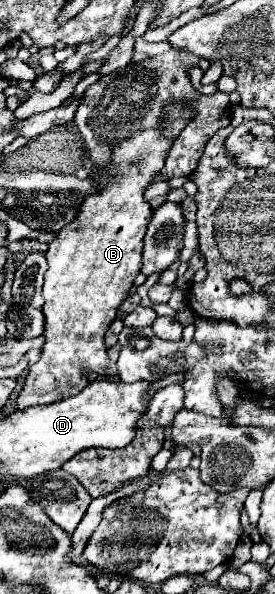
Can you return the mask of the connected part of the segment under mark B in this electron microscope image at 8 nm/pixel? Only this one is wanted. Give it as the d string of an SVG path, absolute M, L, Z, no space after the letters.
M182 102L168 104L164 108L166 118L166 130L160 134L158 130L144 130L122 142L114 150L114 166L102 168L102 176L106 178L106 186L96 196L90 196L82 202L82 208L74 222L66 224L54 242L50 242L50 248L46 252L48 258L48 272L44 276L44 306L42 312L46 316L44 326L44 344L40 348L40 360L30 366L30 372L24 380L24 386L16 398L16 408L24 410L28 406L38 406L46 402L58 402L62 398L72 396L80 388L86 388L90 384L88 376L84 372L96 372L100 376L106 376L106 366L110 364L106 346L104 346L104 334L110 326L110 322L116 318L120 302L126 298L136 274L142 266L142 238L146 234L146 226L152 218L152 208L142 198L146 186L150 180L160 172L164 166L168 148L172 140L180 134L180 130L190 122L192 114L184 108Z

